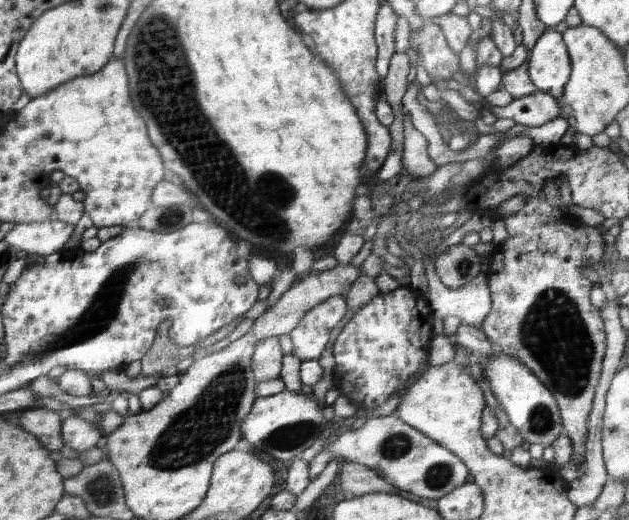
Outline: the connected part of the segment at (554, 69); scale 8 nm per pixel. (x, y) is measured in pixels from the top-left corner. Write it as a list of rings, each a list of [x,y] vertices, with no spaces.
[[[551,28],[545,30],[533,46],[528,60],[528,74],[537,91],[562,98],[573,71],[569,47],[563,41],[562,33]]]

